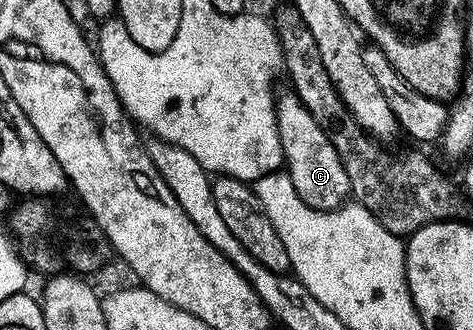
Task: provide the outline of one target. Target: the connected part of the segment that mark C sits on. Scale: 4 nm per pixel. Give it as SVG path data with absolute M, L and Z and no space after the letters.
M288 93L277 99L277 124L283 167L294 183L295 193L311 209L329 211L341 207L351 195L347 171L327 133L298 95Z

